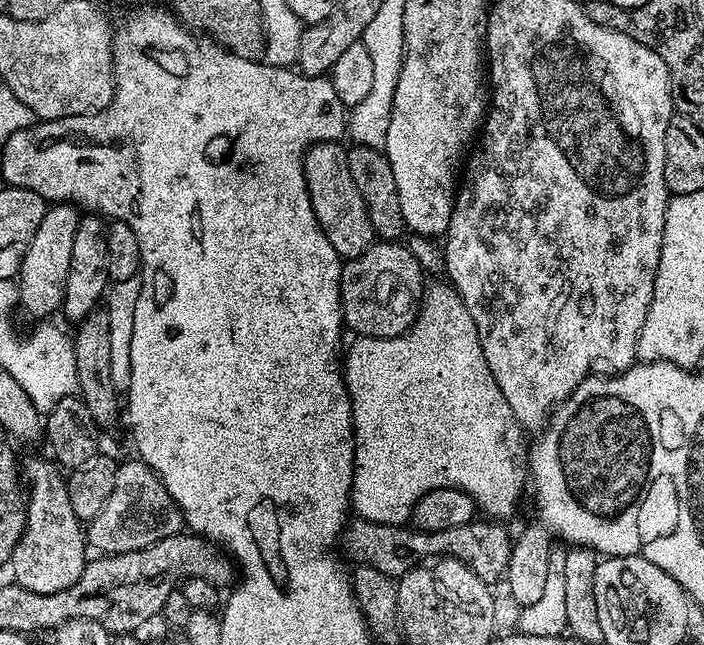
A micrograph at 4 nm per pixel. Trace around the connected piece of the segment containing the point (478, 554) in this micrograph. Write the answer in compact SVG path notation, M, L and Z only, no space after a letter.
M352 518L342 533L343 555L349 561L360 560L356 562L363 567L373 568L393 578L404 576L411 568L419 568L421 564L437 558L461 560L470 571L478 574L478 578L482 578L484 584L496 586L499 580L501 583L505 579L514 543L513 537L508 537L507 530L500 524L503 523L492 518L477 518L466 526L454 526L450 530L417 532L411 526Z

